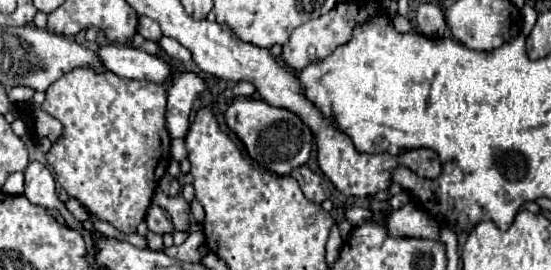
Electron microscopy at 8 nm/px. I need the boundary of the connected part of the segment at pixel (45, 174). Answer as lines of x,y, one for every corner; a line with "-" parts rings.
34,161
31,162
26,171
24,171
24,196
28,197
34,205
39,205
50,209
62,209
62,217
66,219
66,223
70,227
76,227
76,229
84,229
82,223
78,223
70,211
66,208
65,204
60,201
56,193
56,183
54,176
48,171
42,163

